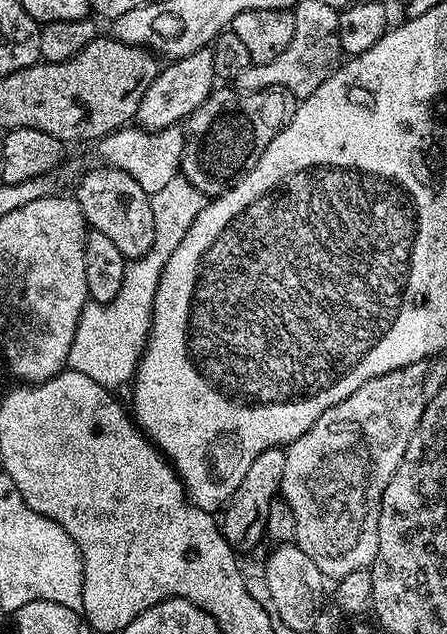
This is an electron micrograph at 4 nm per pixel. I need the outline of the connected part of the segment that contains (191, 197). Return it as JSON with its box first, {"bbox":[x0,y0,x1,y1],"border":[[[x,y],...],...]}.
{"bbox":[70,176,206,392],"border":[[[178,176],[170,180],[162,192],[151,195],[151,199],[154,208],[152,250],[127,263],[124,283],[113,302],[103,303],[102,308],[85,308],[80,313],[74,342],[70,344],[70,369],[82,372],[82,376],[90,376],[94,384],[102,384],[113,392],[119,391],[119,386],[127,387],[136,377],[136,366],[140,362],[140,355],[144,353],[152,325],[152,297],[156,294],[160,274],[174,248],[182,244],[182,236],[186,236],[190,224],[194,224],[198,212],[204,207],[206,196],[191,186],[187,178]]]}

